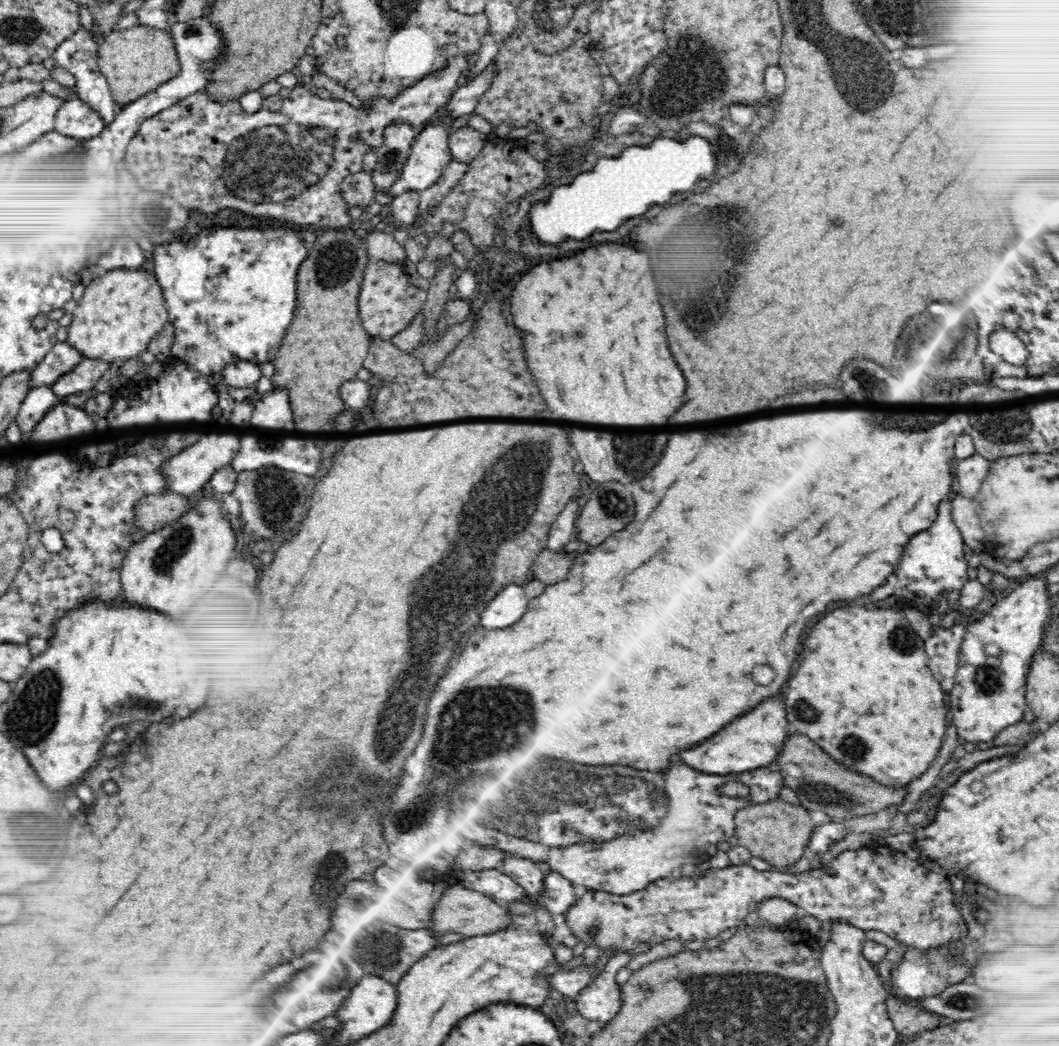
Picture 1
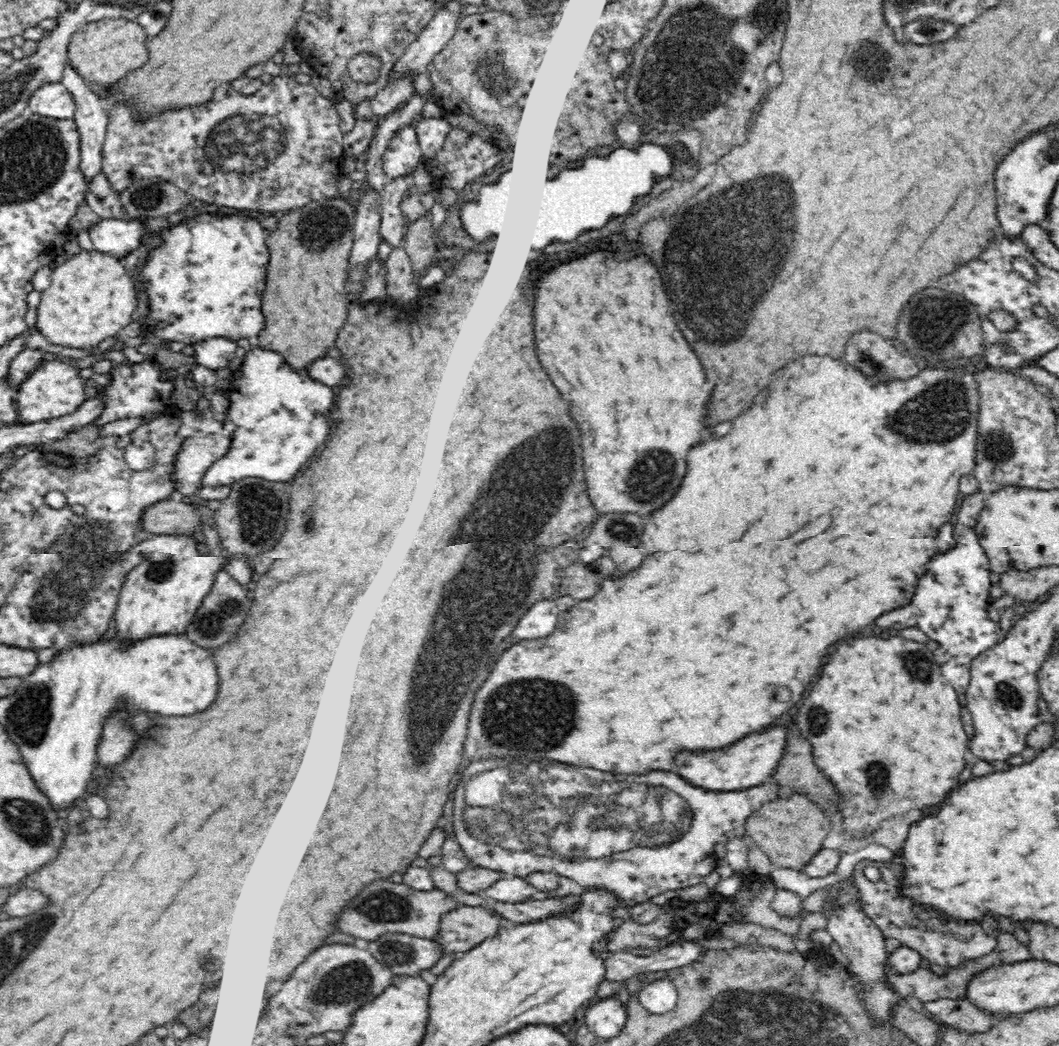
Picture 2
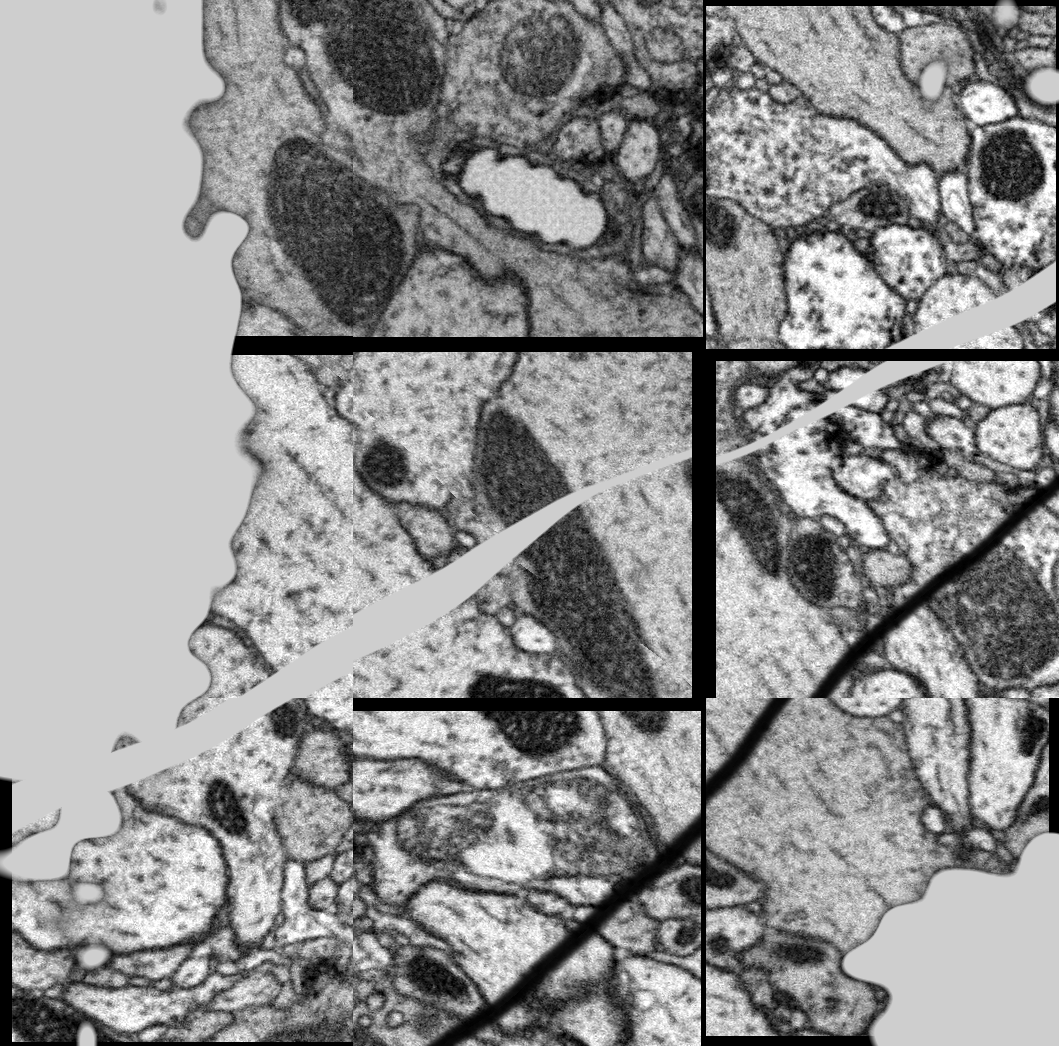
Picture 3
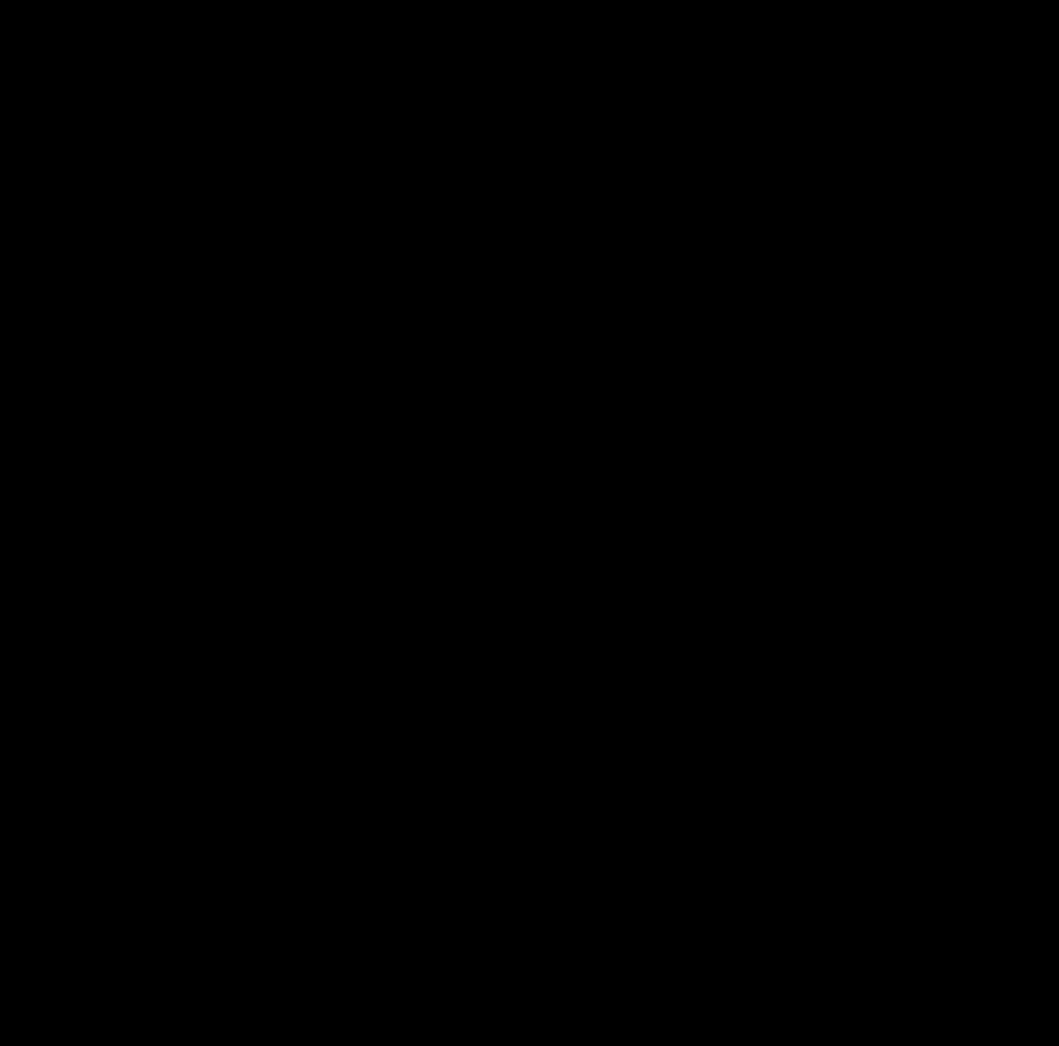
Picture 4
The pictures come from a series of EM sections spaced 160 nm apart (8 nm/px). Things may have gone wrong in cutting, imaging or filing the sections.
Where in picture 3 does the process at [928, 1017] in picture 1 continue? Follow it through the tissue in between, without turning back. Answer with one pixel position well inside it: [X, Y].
[207, 1025]

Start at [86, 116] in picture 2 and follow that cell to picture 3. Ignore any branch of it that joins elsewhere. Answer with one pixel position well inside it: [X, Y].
[955, 205]

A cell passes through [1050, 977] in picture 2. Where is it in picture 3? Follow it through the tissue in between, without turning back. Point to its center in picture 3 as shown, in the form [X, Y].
[132, 1009]

